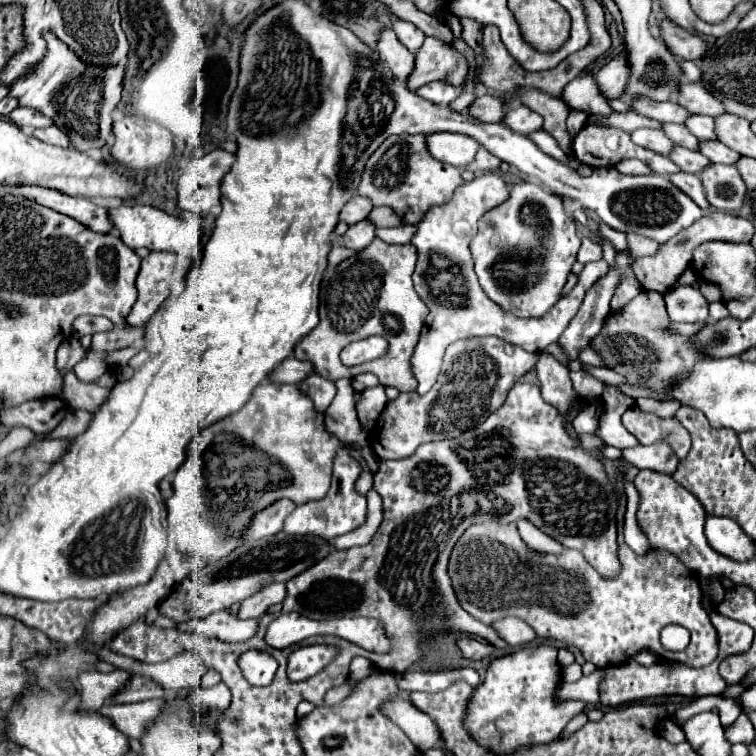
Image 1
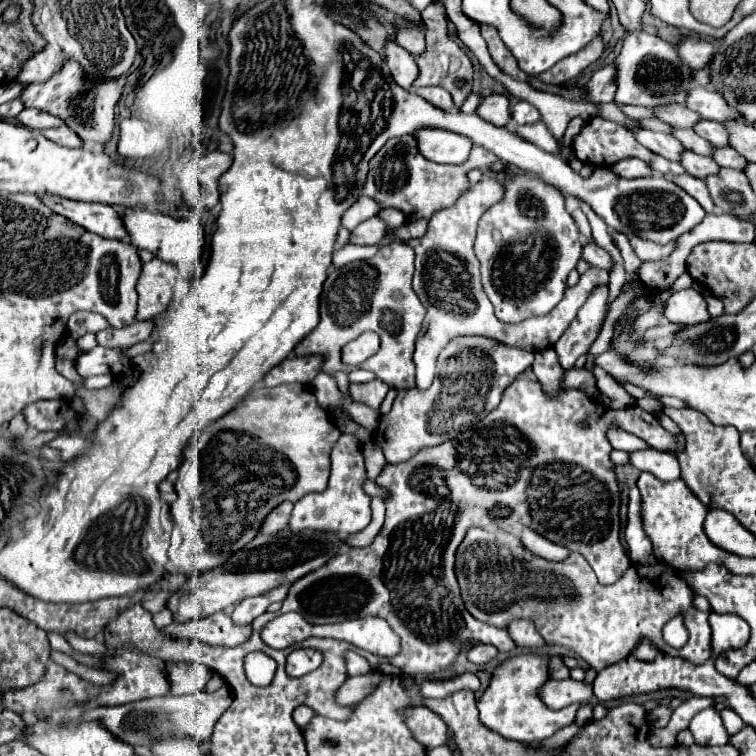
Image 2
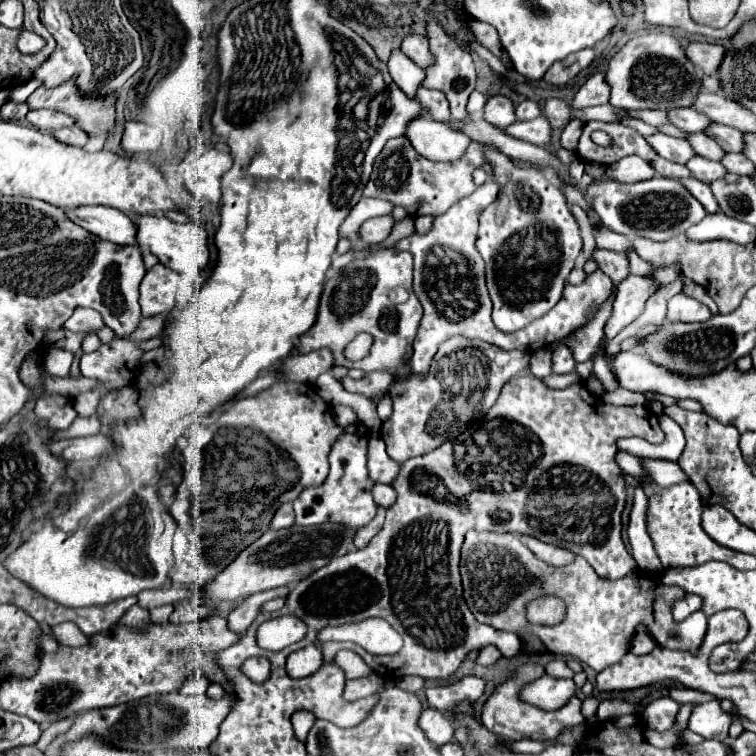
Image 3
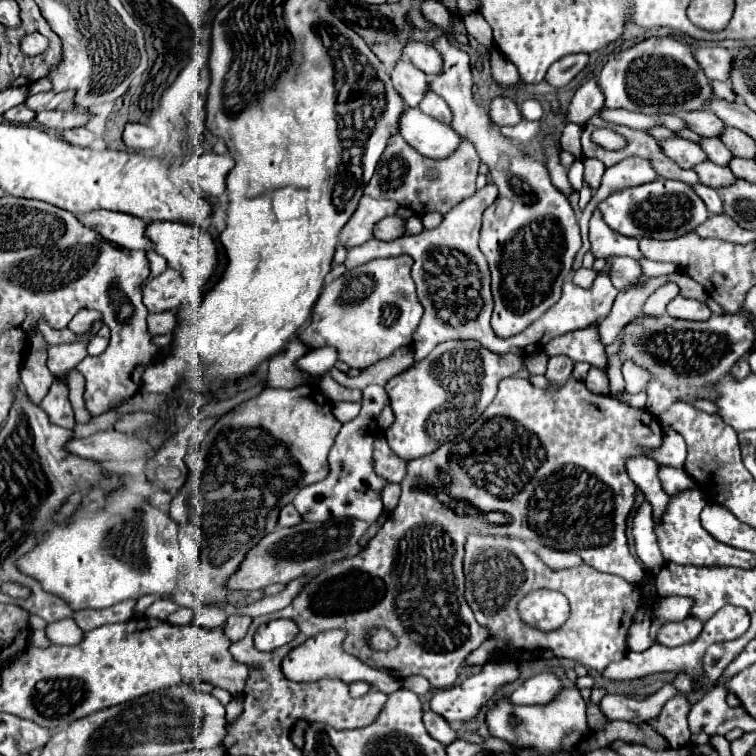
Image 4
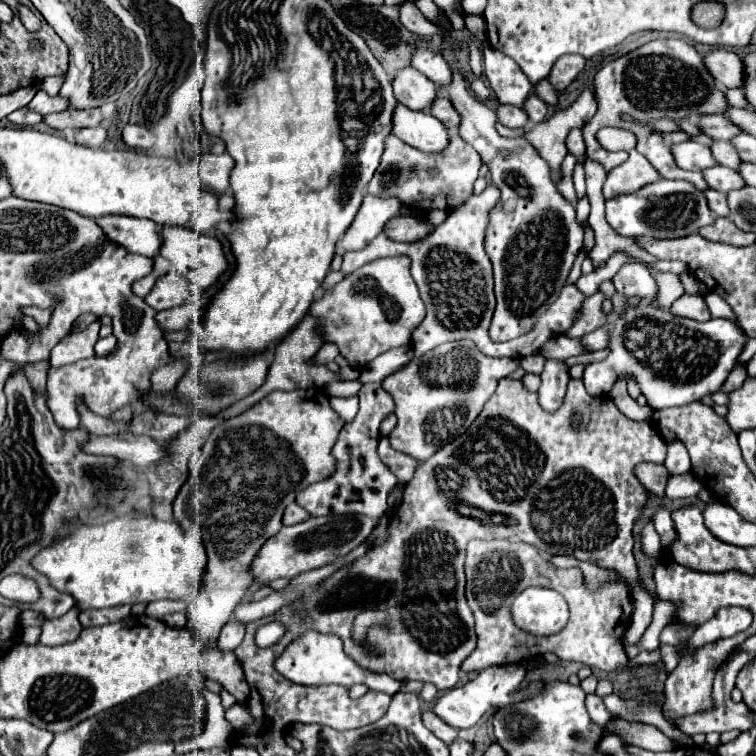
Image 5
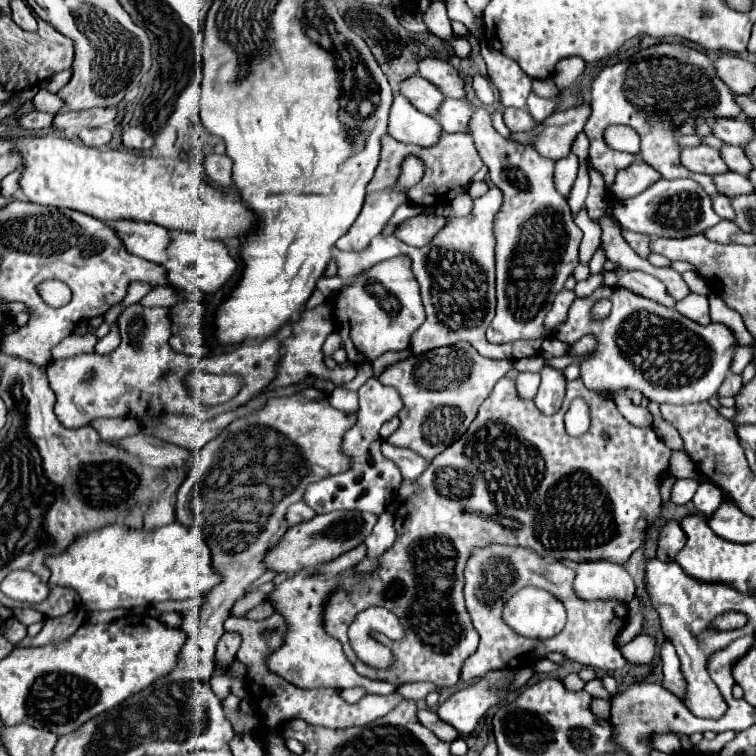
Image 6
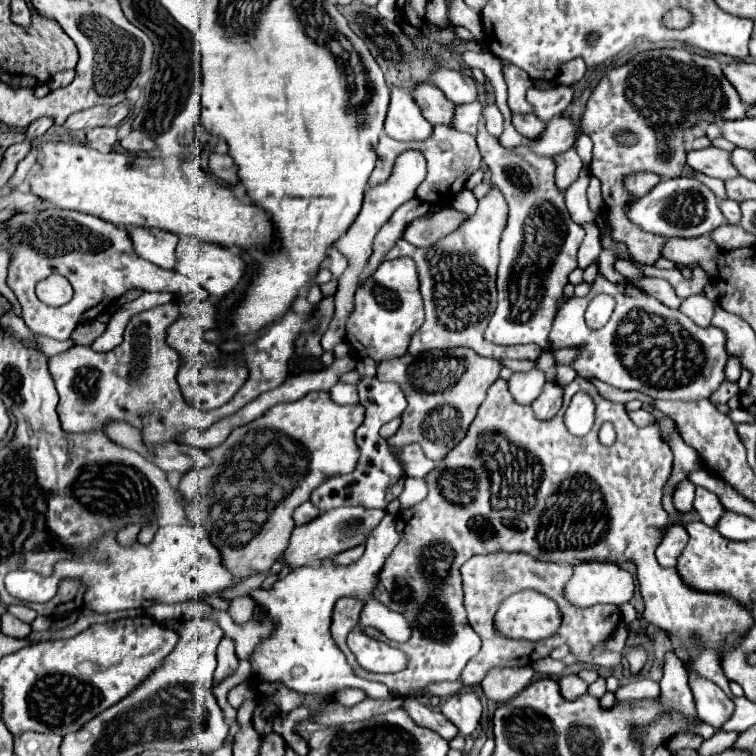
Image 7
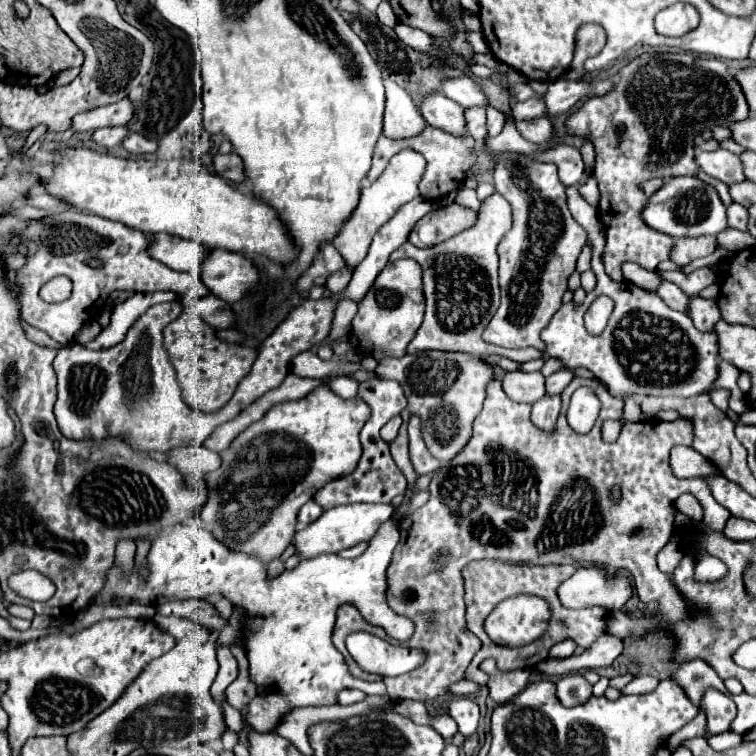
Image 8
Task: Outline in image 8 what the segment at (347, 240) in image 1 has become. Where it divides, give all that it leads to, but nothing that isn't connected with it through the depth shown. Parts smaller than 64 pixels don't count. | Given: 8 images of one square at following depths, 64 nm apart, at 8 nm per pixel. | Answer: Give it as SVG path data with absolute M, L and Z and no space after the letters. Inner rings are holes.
M448 204L420 218L410 232L408 242L412 242L418 248L430 248L440 244L442 240L456 236L464 228L470 228L474 222L476 222L474 210L468 210L458 204Z

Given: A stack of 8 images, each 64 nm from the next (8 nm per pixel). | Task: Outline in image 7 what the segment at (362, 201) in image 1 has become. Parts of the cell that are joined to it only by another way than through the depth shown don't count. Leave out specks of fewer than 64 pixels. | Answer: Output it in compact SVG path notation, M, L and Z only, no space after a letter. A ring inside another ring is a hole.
M408 150L408 152L400 154L398 160L396 160L392 178L390 178L388 182L376 186L376 188L366 188L364 204L362 204L362 210L360 210L358 218L356 218L354 224L348 228L348 232L346 232L340 240L336 240L334 246L336 246L344 256L348 256L350 268L348 268L348 272L344 272L344 276L338 280L338 292L334 294L336 316L334 316L334 320L332 320L332 328L328 328L328 332L324 334L324 340L322 340L326 352L332 352L334 346L344 340L344 320L348 318L348 312L352 310L352 296L354 296L356 286L358 286L358 282L360 282L360 274L362 274L362 270L364 270L364 266L366 266L364 262L366 262L368 256L370 256L370 248L372 248L374 236L378 234L378 230L382 228L382 224L394 214L394 210L396 210L400 204L404 204L404 202L408 202L408 200L414 198L414 192L416 192L418 184L424 180L424 176L426 176L426 160L424 160L424 156L422 156L420 152Z

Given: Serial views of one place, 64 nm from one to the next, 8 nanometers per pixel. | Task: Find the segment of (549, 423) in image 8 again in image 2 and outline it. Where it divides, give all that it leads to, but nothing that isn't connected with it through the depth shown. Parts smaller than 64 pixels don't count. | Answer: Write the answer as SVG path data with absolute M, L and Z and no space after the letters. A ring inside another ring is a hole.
M608 284L596 286L590 298L586 300L586 304L578 310L576 320L562 334L562 338L552 346L564 370L570 370L574 362L582 354L586 354L592 342L598 338L606 316L606 300L608 300Z

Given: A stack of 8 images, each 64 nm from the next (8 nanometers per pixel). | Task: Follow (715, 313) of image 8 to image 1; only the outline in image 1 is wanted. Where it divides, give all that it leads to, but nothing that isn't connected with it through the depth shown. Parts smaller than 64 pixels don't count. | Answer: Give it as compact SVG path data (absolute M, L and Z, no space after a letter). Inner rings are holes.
M676 282L666 294L666 312L674 322L702 322L702 292L696 286Z

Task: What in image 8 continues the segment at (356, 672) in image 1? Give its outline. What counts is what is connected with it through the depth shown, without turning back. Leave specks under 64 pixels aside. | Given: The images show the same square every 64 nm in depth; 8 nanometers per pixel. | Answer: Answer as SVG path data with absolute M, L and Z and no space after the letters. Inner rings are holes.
M390 518L378 528L376 536L372 536L368 550L358 556L356 560L344 560L338 554L332 556L316 556L316 560L302 560L294 570L280 574L276 580L266 580L266 566L260 564L256 558L230 552L224 548L208 530L204 530L200 524L176 524L168 526L160 532L160 536L154 540L148 556L146 556L146 568L148 576L140 578L140 568L134 564L128 572L120 566L112 566L104 574L104 586L94 596L94 604L100 606L122 606L122 604L146 604L152 606L160 602L170 600L186 600L186 598L206 598L214 592L222 592L232 604L240 604L246 608L246 626L250 628L250 638L246 644L246 656L250 662L250 678L258 686L270 686L276 694L264 694L254 698L248 706L248 722L256 732L272 732L276 728L276 722L284 712L296 706L322 706L322 704L334 704L336 696L344 688L358 688L366 692L368 696L386 696L386 686L382 682L366 682L360 678L354 678L348 672L348 666L344 662L342 652L336 650L332 644L332 628L336 622L336 610L340 604L350 602L354 604L362 617L373 626L384 628L390 638L405 641L412 636L414 624L408 618L392 612L386 604L386 568L390 564L392 552L400 541L398 523Z

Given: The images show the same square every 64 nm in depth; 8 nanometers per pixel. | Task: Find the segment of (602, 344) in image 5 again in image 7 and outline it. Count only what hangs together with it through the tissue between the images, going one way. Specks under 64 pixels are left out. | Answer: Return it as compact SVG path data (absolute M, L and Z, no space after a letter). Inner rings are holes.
M572 346L572 348L559 349L556 354L554 353L557 367L572 364L572 362L576 360L576 356L580 354L580 350L582 350L582 346Z

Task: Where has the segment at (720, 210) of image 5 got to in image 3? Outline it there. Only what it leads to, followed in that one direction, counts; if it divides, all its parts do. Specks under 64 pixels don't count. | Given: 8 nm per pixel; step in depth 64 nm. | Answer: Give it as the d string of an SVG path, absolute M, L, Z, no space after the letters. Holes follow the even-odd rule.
M682 178L680 180L684 184L684 188L706 208L706 212L718 212L718 204L710 192L710 186L696 180L696 178Z

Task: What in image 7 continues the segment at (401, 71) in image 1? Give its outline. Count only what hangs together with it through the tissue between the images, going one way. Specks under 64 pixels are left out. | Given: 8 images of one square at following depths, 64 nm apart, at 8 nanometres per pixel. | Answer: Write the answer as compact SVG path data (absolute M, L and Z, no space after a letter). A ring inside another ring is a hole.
M418 82L412 88L412 98L420 106L424 118L436 124L448 124L448 116L452 116L452 102L430 82Z

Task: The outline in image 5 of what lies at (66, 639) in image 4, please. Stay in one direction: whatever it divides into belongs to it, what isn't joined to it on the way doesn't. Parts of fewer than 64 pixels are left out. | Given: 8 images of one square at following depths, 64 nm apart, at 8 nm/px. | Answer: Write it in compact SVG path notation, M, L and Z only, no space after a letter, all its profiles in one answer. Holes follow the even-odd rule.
M72 608L62 618L46 620L44 626L42 626L40 644L60 646L60 644L74 642L80 636L80 630L82 630L82 628L76 626L76 620L78 620L78 608Z

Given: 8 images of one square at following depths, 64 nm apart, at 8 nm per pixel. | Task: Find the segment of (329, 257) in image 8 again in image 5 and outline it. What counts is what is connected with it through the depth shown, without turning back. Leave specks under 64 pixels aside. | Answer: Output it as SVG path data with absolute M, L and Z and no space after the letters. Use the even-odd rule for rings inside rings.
M490 184L482 194L470 196L462 206L450 212L448 218L422 240L394 242L384 234L380 234L366 248L356 252L344 252L344 262L342 262L344 274L350 274L358 266L364 266L384 256L396 256L396 254L410 256L411 275L420 290L422 302L426 304L426 316L412 336L412 348L418 358L424 356L428 350L436 348L438 344L444 344L448 340L462 340L462 338L472 340L488 356L524 358L538 352L544 346L544 342L550 340L552 336L568 332L574 326L574 322L580 318L586 296L574 284L566 284L558 300L544 312L544 316L540 316L540 320L534 324L530 332L510 342L490 340L488 326L494 312L494 292L492 292L494 284L492 284L492 264L482 248L482 240L484 240L484 228L488 224L488 212L496 206L498 198L500 198L500 190Z

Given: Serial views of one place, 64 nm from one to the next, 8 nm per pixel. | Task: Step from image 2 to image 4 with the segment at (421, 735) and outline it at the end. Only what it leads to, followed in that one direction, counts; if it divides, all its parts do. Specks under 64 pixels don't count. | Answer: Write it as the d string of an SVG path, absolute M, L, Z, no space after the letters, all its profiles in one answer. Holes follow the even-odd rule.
M428 710L428 712L424 714L424 726L426 726L428 734L430 734L432 738L436 738L438 742L442 742L444 746L448 746L450 742L456 740L456 732L452 732L452 726L450 726L444 718L436 716L432 710Z

